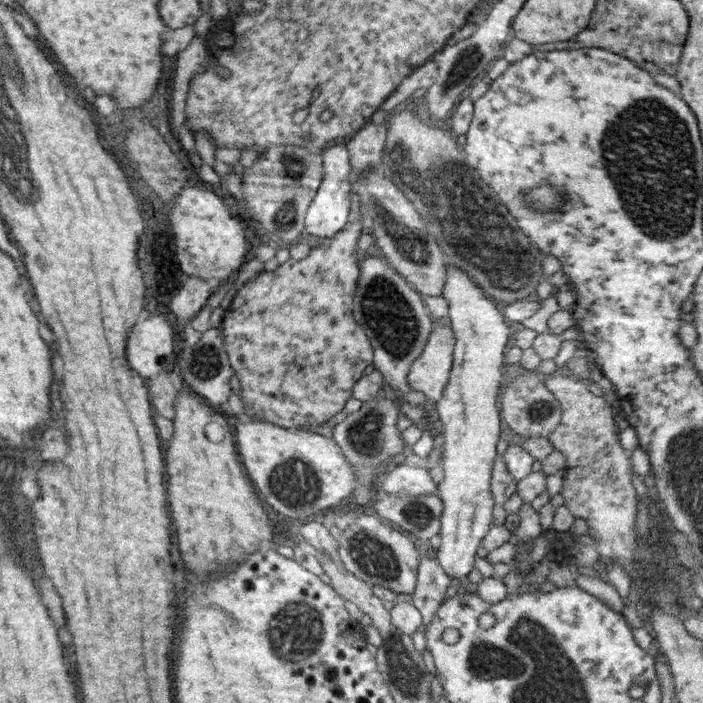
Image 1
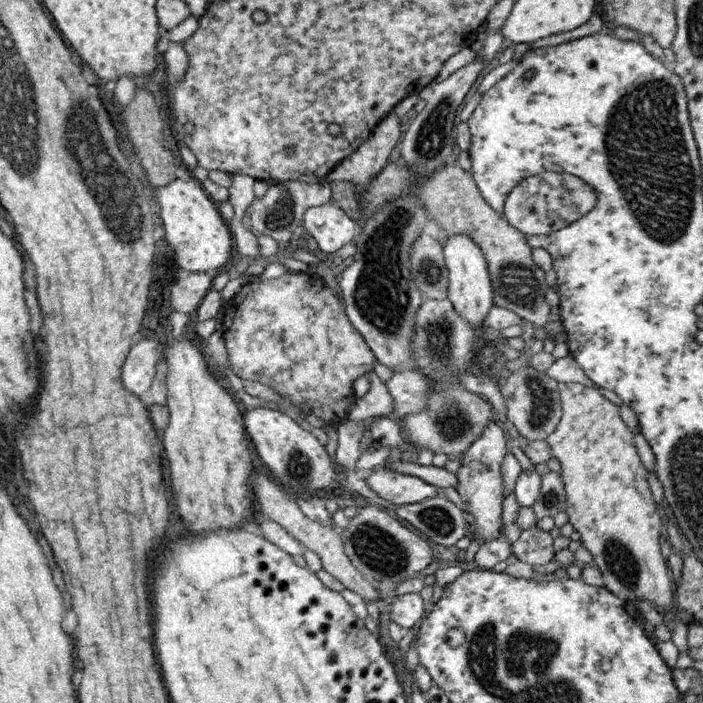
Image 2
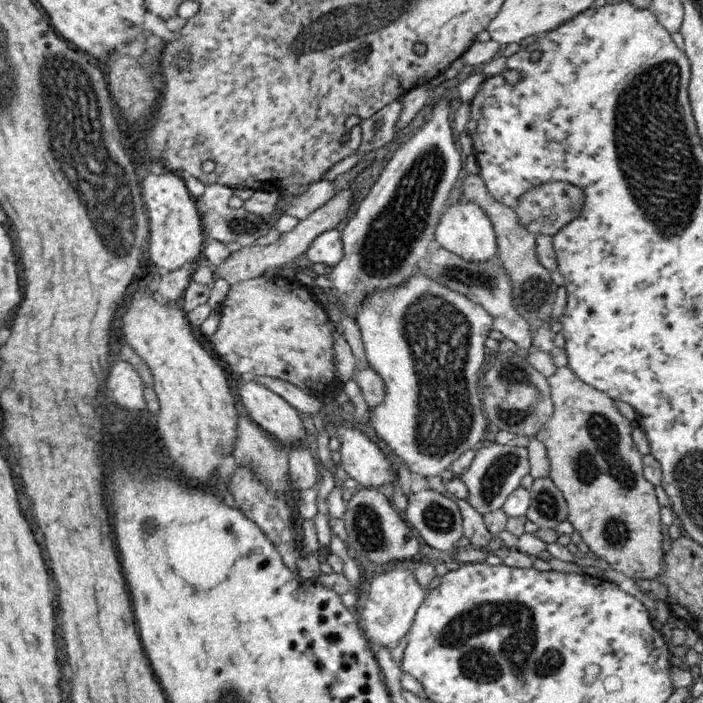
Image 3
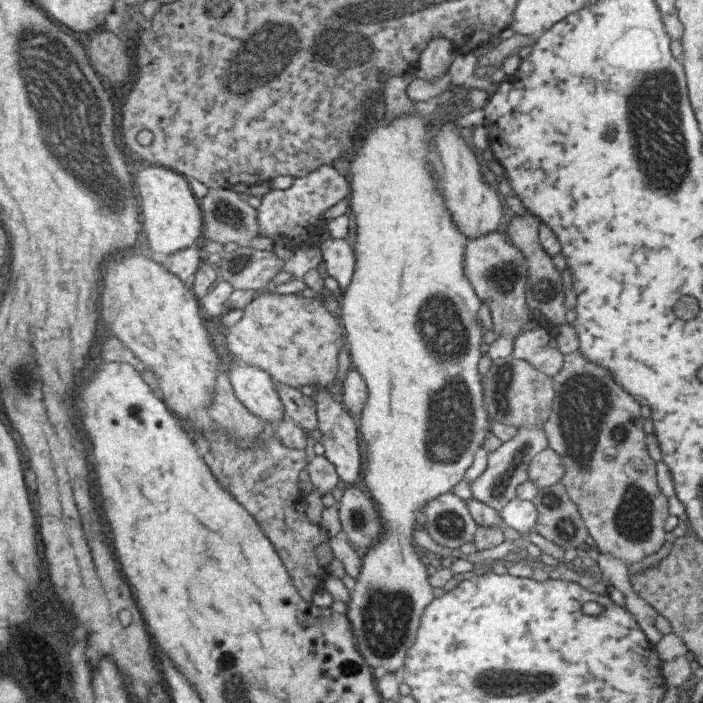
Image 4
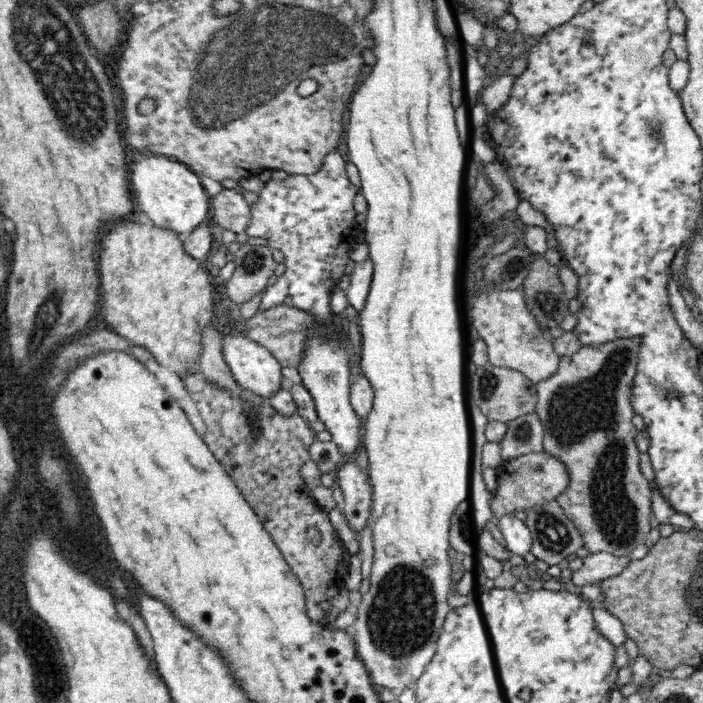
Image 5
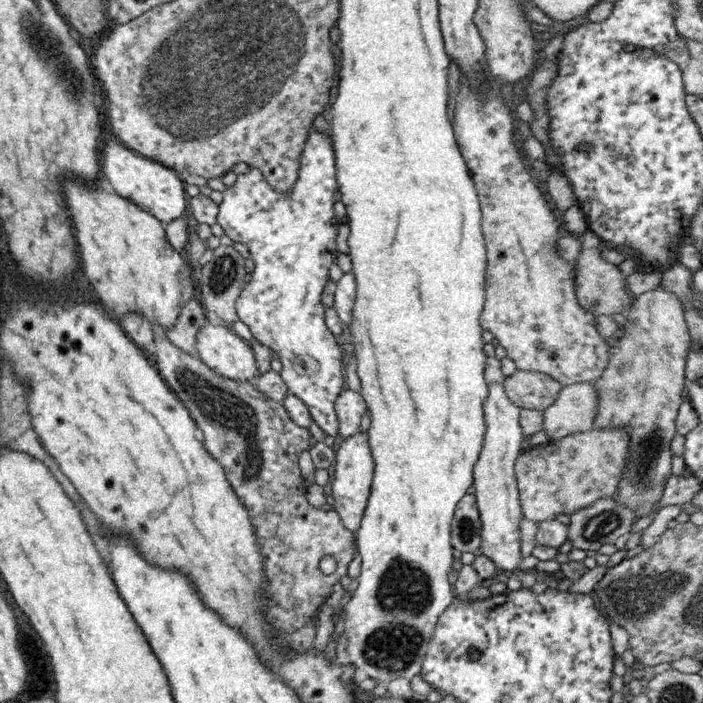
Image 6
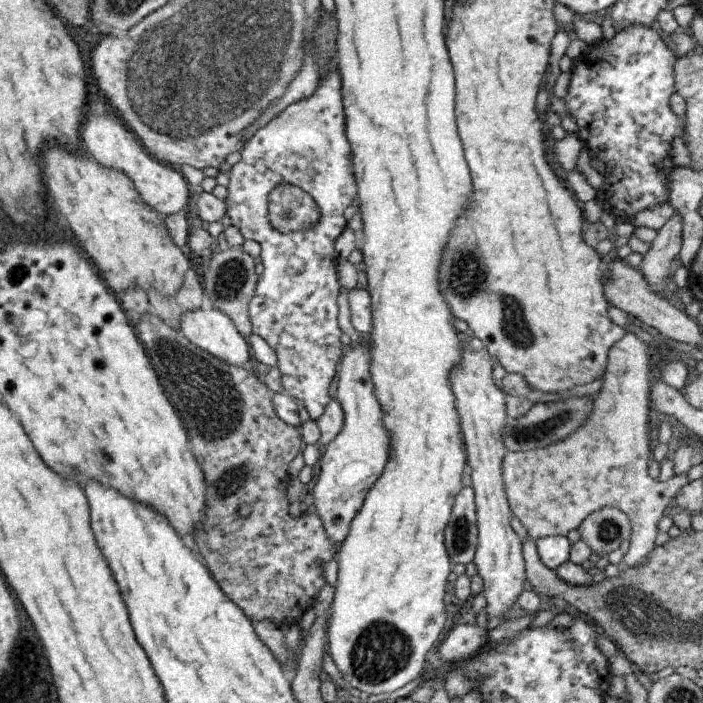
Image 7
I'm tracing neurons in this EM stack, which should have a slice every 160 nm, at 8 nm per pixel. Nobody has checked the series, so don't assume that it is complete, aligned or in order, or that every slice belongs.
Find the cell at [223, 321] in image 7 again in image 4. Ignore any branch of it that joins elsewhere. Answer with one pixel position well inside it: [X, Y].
[253, 387]

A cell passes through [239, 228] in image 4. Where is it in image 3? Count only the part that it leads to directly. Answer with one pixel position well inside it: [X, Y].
[231, 225]

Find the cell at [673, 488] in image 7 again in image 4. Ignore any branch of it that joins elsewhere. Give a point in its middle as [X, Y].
[545, 469]

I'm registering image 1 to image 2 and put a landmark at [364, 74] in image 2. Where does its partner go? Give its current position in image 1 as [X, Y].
[371, 58]

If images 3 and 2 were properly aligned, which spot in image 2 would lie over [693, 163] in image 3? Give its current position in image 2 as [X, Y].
[688, 165]

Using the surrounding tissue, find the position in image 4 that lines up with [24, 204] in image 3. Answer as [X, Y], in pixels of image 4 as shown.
[21, 193]

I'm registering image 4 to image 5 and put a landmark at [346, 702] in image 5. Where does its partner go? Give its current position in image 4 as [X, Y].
[338, 700]

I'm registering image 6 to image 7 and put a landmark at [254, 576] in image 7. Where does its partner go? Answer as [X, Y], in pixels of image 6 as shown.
[260, 575]

